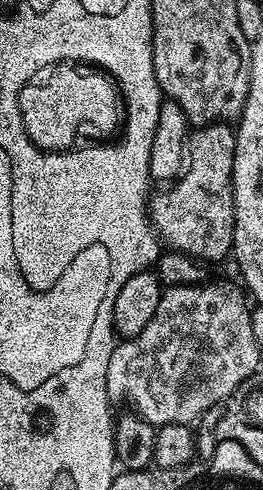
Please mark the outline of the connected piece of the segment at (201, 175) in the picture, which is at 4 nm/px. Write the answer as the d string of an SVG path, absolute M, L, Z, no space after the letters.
M211 122L208 126L198 126L190 133L187 143L187 161L179 177L162 194L154 193L147 202L147 213L157 237L168 249L181 250L184 254L206 264L229 258L233 248L233 161L237 135L232 125Z

